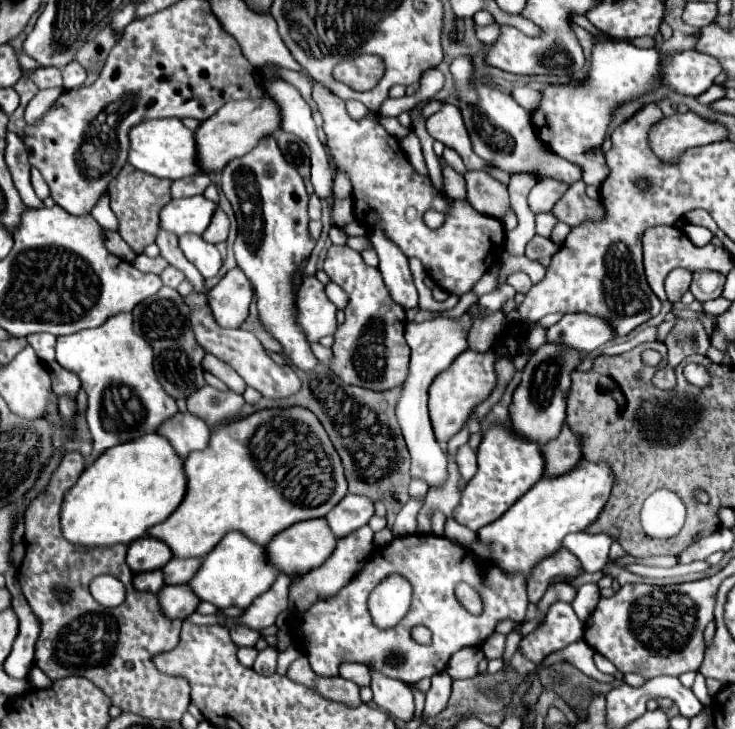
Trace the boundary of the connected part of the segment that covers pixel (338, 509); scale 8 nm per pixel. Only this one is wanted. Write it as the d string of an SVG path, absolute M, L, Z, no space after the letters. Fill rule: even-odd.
M346 495L324 519L328 521L332 533L342 539L354 529L368 523L374 515L374 503L362 495Z

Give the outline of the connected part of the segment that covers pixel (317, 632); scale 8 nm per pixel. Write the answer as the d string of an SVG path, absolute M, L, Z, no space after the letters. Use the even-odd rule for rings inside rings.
M432 533L394 537L386 547L380 547L370 557L368 565L364 565L364 569L346 587L342 587L338 595L316 601L304 615L294 615L292 627L304 643L310 667L322 677L338 675L342 661L358 661L404 683L418 683L424 677L444 671L450 655L458 649L480 647L482 641L492 635L494 625L500 619L514 619L522 623L528 605L526 583L522 581L522 575L508 575L498 571L498 567L488 565L484 571L490 577L488 587L480 573L480 565L472 551L452 543L446 537ZM390 573L402 573L410 581L412 607L394 629L382 631L372 625L366 599L372 591L372 585L378 585ZM462 581L480 593L484 605L480 615L468 613L458 601L454 591ZM414 625L426 625L432 631L430 645L418 645L412 639L410 629Z

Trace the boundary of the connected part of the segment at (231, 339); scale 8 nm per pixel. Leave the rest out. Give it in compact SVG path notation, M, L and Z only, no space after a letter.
M190 293L186 297L186 303L190 307L190 313L192 313L192 323L194 323L194 335L198 337L198 343L212 355L228 361L238 375L242 375L242 379L246 381L248 387L256 389L262 393L262 397L268 397L268 399L286 399L294 393L298 393L298 389L302 387L298 375L294 373L294 369L290 365L278 365L274 363L268 353L264 351L262 343L248 331L242 331L242 329L222 329L216 325L212 313L208 311L206 303L204 303L204 297L198 297L196 293Z

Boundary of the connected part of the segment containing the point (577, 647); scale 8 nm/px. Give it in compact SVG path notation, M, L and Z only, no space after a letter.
M584 640L572 643L564 649L552 653L544 660L544 667L554 665L556 661L566 660L578 669L580 669L587 676L599 682L612 682L615 680L613 675L607 675L600 672L593 660L594 649L592 649Z

